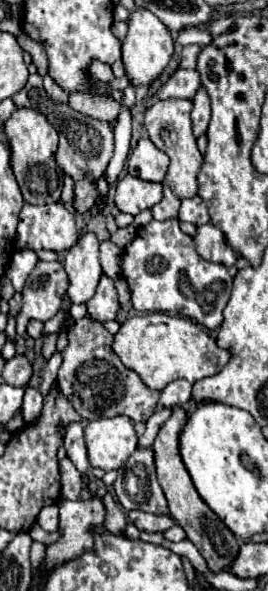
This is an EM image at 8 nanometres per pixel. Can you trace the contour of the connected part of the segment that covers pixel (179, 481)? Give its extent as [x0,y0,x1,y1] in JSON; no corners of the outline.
[152,405,238,571]

